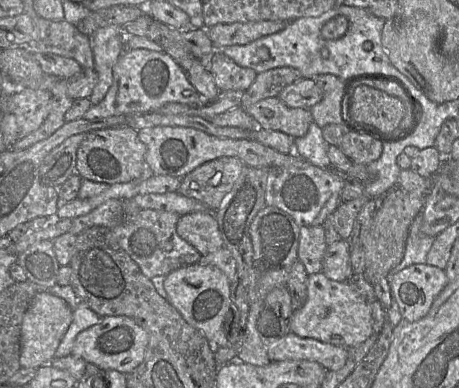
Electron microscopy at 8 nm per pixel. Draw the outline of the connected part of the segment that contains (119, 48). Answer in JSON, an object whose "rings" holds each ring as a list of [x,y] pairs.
{"rings":[[[110,25],[99,28],[90,37],[94,57],[94,69],[98,81],[89,100],[97,105],[106,95],[113,82],[113,68],[126,50],[126,34],[123,27]]]}

